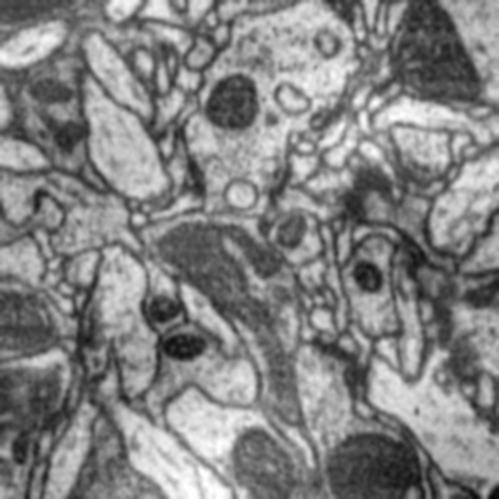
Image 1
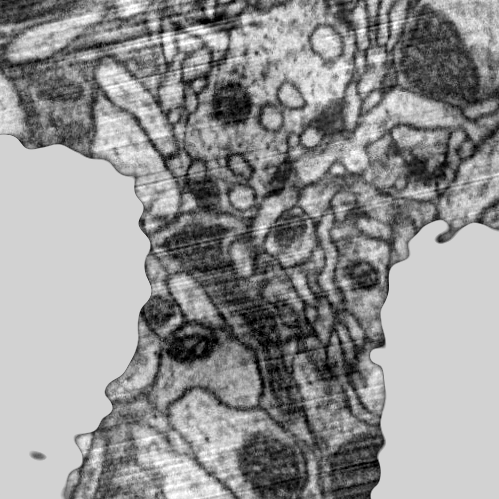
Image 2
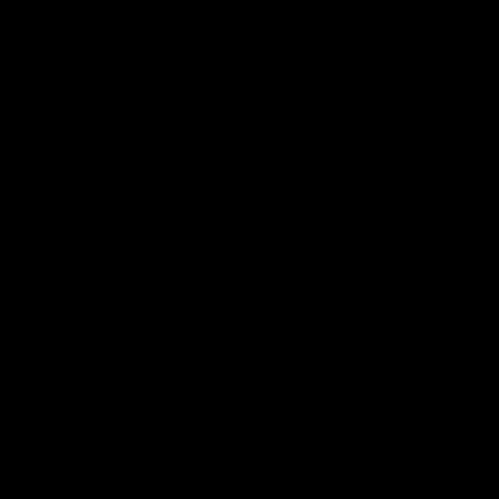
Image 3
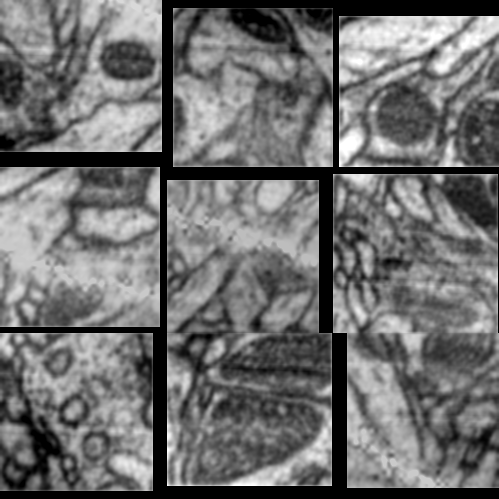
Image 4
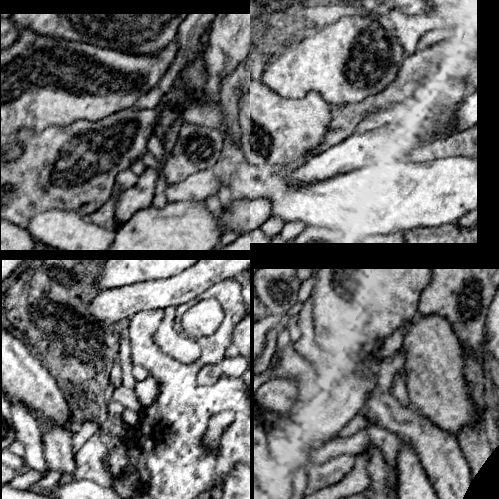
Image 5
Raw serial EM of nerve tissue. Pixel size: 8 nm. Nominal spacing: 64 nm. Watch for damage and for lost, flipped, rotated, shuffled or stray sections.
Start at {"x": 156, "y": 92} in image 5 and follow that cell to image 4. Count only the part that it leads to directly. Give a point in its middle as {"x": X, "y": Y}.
{"x": 216, "y": 347}

